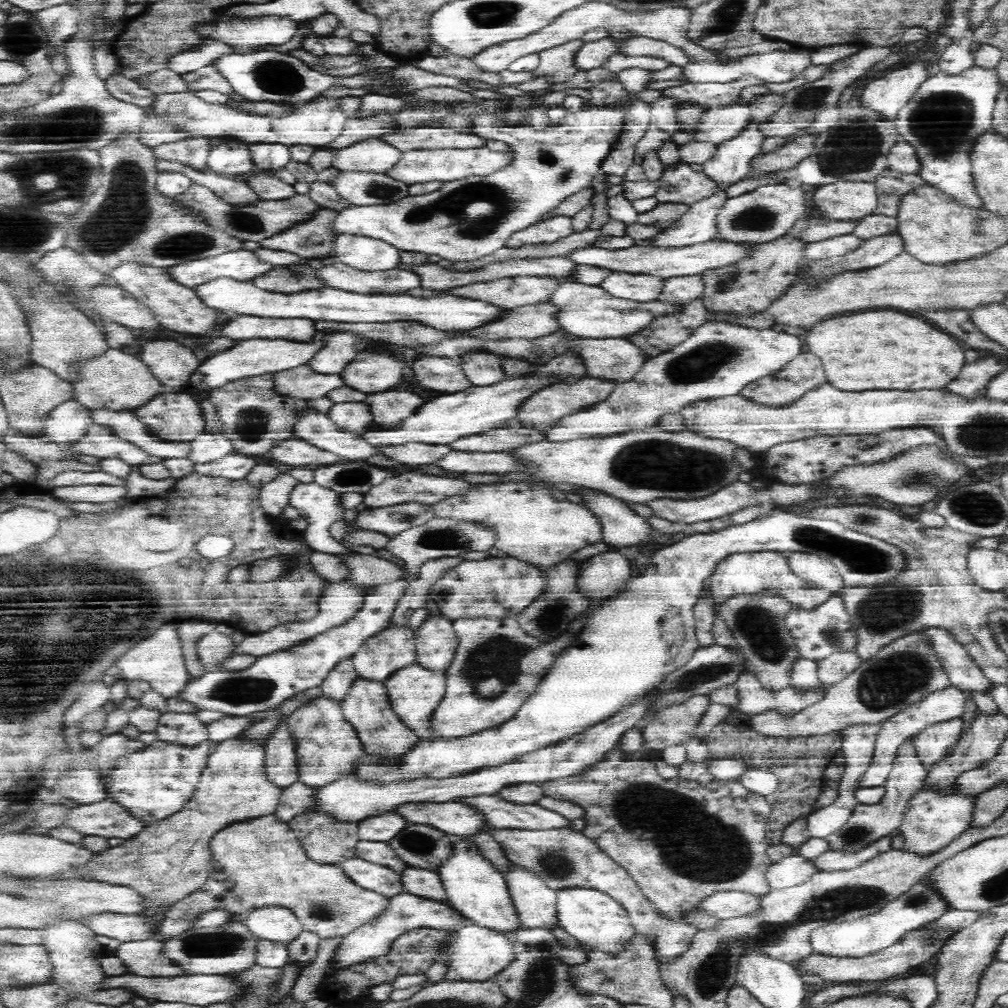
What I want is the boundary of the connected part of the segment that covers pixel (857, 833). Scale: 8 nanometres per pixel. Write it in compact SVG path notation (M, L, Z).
M916 735L905 739L905 742L902 742L898 748L896 762L894 762L890 778L886 780L886 793L882 802L872 806L864 804L858 806L847 824L826 836L828 849L846 853L860 852L870 845L898 833L902 822L906 820L906 812L910 810L914 798L918 796L920 791L923 791L927 778L926 770L924 770L920 757L918 757L918 749L914 745L914 740L916 740Z

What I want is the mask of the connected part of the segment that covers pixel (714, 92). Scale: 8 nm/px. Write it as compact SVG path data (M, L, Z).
M744 74L737 80L726 83L685 83L684 85L672 86L660 90L658 98L674 99L676 102L691 101L706 106L708 109L717 109L740 102L741 92L746 86L764 83L765 81L758 78L758 76Z

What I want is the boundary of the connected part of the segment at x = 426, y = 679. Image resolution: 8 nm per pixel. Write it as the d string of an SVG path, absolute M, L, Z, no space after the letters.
M418 664L394 673L388 680L385 680L384 686L387 695L398 718L406 724L421 741L444 740L441 732L433 727L433 718L445 699L447 691L447 678L443 672L434 672Z

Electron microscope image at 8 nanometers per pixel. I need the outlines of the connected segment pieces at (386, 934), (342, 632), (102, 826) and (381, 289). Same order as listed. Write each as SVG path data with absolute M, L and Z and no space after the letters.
M409 893L396 895L389 900L387 910L377 919L371 920L348 936L341 938L336 950L330 954L330 960L328 960L330 972L328 973L336 973L336 976L338 976L351 966L388 954L398 936L408 930L417 927L450 928L450 926L458 926L463 921L458 914L448 911L443 902L431 901Z
M402 583L377 585L365 594L362 610L346 624L332 628L290 650L257 657L256 662L246 670L210 671L202 678L187 683L181 691L182 697L202 710L221 710L228 715L243 716L279 706L298 693L320 687L334 667L343 660L351 659L366 640L384 632L391 625L390 620L399 598L404 594L404 588Z
M107 796L102 802L77 806L78 808L68 812L66 826L76 828L84 834L128 838L142 832L148 825L143 816L136 814L132 816L128 808L112 800L112 796Z
M336 260L328 266L318 265L317 272L328 287L358 294L396 294L420 287L420 278L408 270L359 270Z

